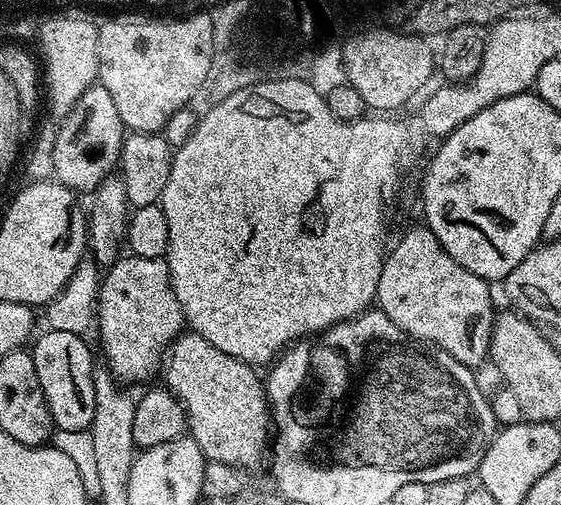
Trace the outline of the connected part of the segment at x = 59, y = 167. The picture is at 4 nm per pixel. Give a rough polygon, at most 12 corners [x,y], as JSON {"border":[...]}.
{"border":[[89,86],[57,127],[53,177],[93,192],[124,137],[108,88]]}

